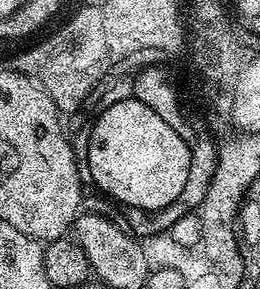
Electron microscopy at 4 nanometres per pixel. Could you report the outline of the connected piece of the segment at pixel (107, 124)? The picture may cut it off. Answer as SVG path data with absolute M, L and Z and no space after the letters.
M132 97L121 99L102 109L87 138L93 187L114 204L135 207L138 211L158 211L182 198L193 167L185 144L188 142L155 109Z

